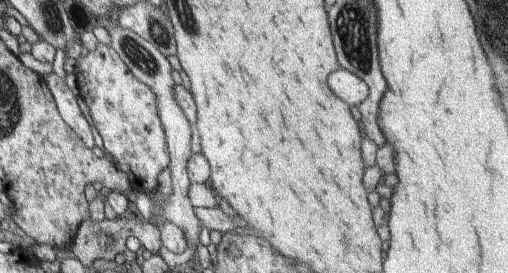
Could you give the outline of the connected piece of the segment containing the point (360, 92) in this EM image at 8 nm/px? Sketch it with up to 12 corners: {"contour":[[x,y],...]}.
{"contour":[[346,68],[329,78],[331,92],[358,106],[368,96],[368,86]]}

